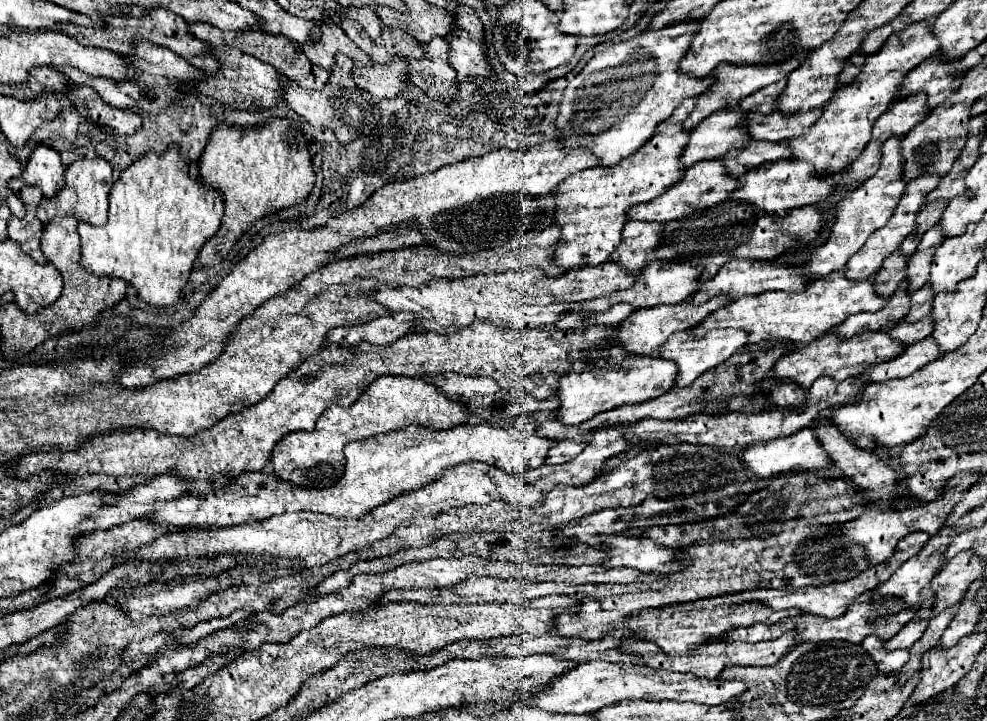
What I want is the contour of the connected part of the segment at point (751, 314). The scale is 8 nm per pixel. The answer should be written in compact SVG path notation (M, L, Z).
M846 267L842 270L834 270L834 274L828 274L826 278L812 280L806 290L786 294L786 292L762 292L758 296L748 298L736 298L730 304L714 310L704 322L690 328L688 334L702 336L708 330L716 328L740 328L750 334L748 344L758 344L764 340L782 340L790 338L794 342L808 344L816 338L820 338L830 328L842 324L850 314L856 312L876 312L882 306L886 306L886 298L880 298L874 292L874 284L870 280L848 280L845 276Z

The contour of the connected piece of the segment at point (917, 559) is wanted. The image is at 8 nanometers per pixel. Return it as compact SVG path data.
M956 526L942 528L938 536L932 536L926 546L910 560L906 560L888 582L870 590L870 596L892 596L906 606L920 604L920 590L928 586L930 578L942 568L942 552L956 534Z

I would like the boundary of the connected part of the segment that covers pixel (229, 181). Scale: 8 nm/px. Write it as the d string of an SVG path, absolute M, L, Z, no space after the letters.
M272 118L262 126L218 126L214 134L210 134L210 140L206 144L206 150L200 156L200 178L206 186L218 188L224 192L224 216L222 226L216 236L212 236L200 250L200 264L202 266L214 266L218 264L230 248L236 244L238 236L242 236L254 220L268 212L276 212L294 204L304 202L304 198L310 194L314 186L314 170L312 170L312 154L310 154L312 142L306 138L304 130L300 126L294 126L286 118Z

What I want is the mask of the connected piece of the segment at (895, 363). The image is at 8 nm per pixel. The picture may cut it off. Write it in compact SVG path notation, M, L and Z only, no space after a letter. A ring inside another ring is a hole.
M926 336L924 340L906 346L904 352L898 354L898 358L892 358L890 362L880 362L878 366L870 366L870 370L864 370L858 378L862 378L862 382L866 382L866 384L882 382L882 380L890 380L890 378L904 378L940 356L942 354L936 348L934 340L930 336Z

